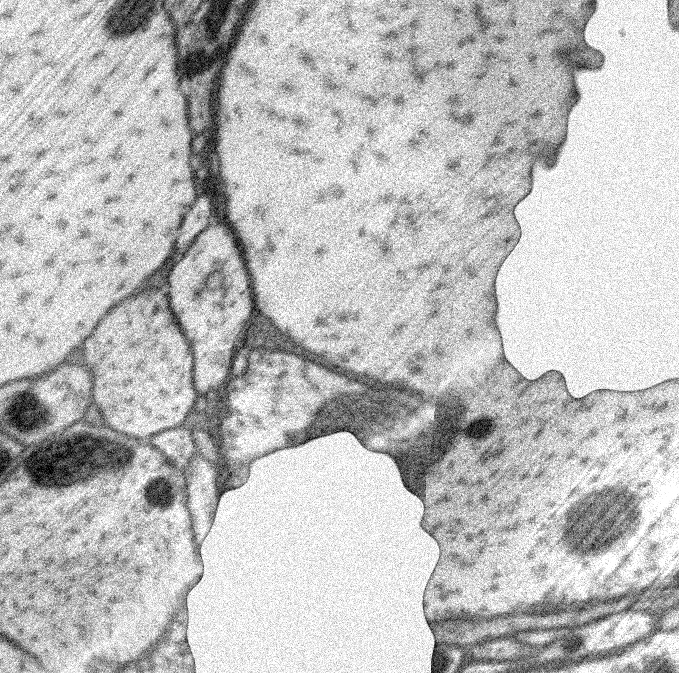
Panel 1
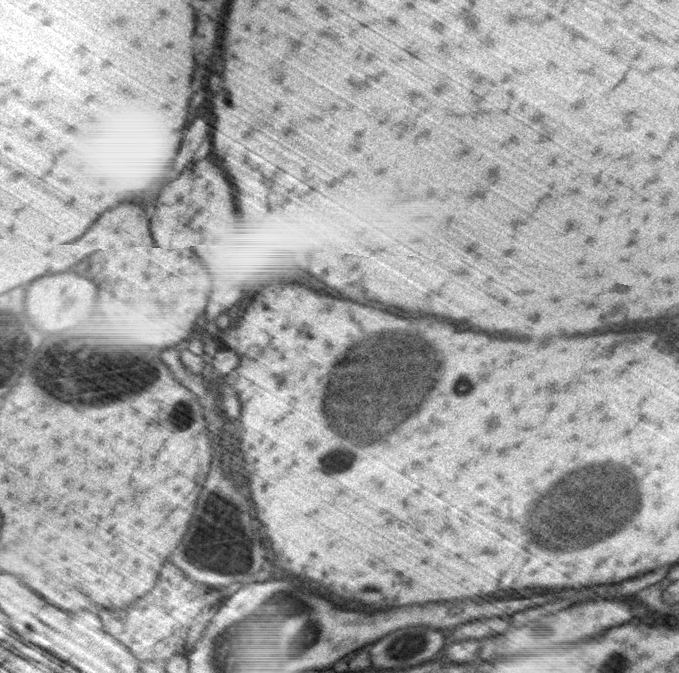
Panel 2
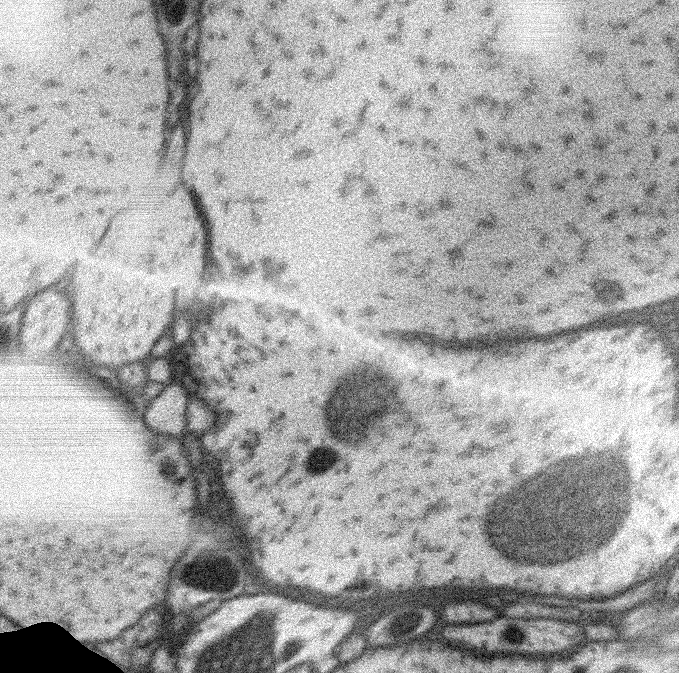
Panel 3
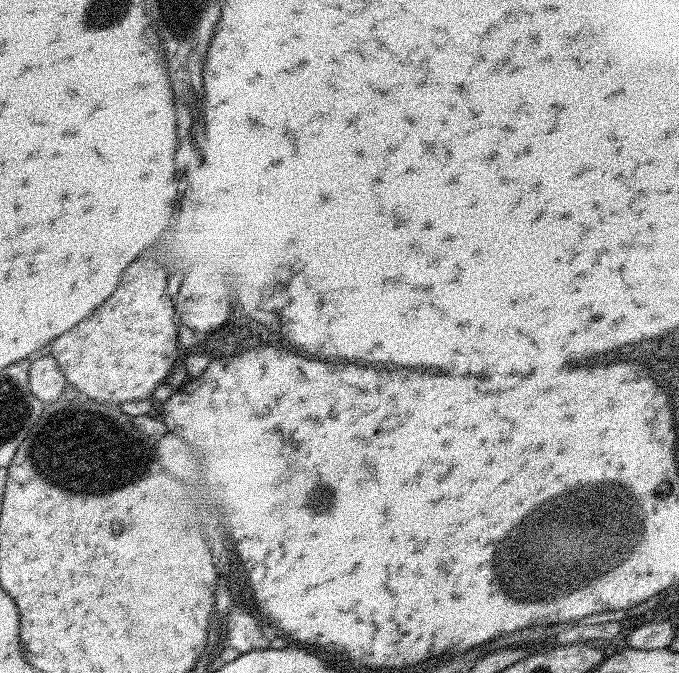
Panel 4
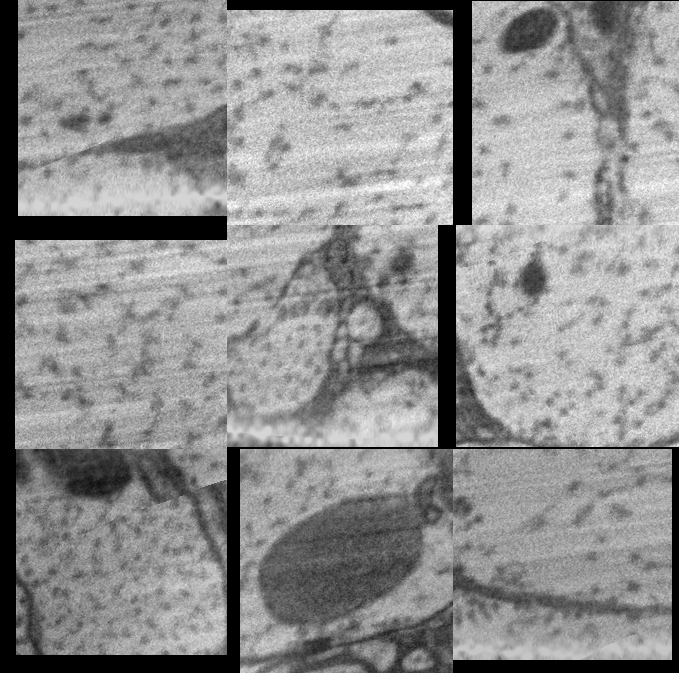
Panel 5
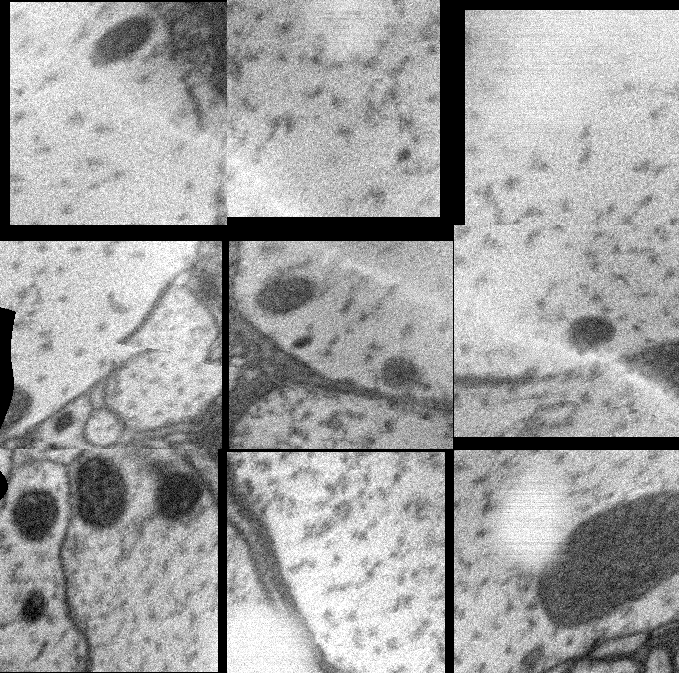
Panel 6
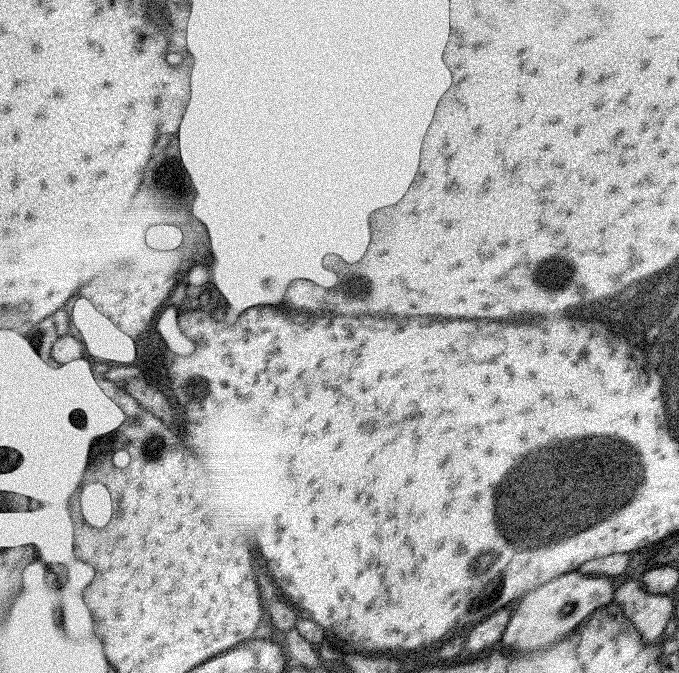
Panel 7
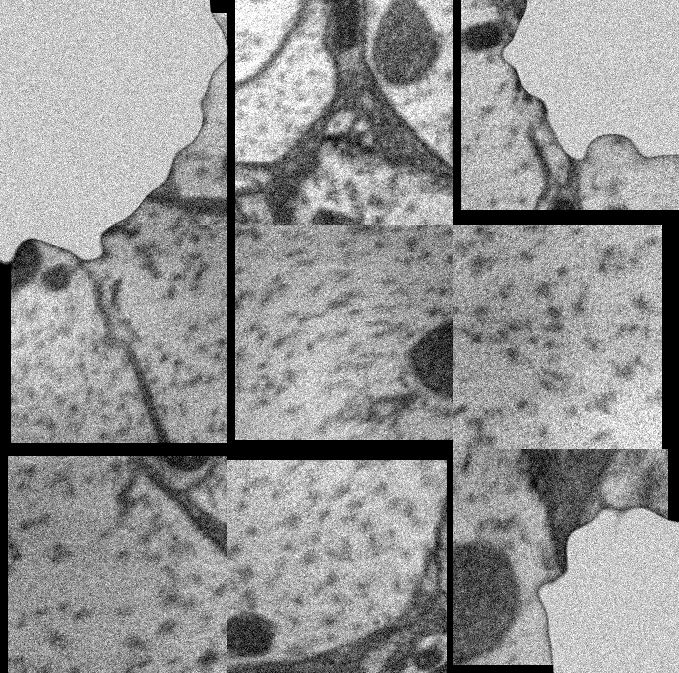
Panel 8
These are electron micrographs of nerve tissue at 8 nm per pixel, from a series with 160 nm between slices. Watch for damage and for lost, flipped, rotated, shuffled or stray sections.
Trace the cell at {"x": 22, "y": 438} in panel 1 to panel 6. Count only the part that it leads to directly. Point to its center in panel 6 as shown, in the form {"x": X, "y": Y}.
{"x": 103, "y": 428}

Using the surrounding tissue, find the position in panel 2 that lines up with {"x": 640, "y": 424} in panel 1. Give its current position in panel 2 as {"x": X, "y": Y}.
{"x": 648, "y": 409}

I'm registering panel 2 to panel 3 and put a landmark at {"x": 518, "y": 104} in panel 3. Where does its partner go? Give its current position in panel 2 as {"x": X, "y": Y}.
{"x": 551, "y": 112}

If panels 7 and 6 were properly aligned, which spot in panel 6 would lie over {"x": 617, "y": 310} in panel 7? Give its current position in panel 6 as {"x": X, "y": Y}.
{"x": 646, "y": 364}

